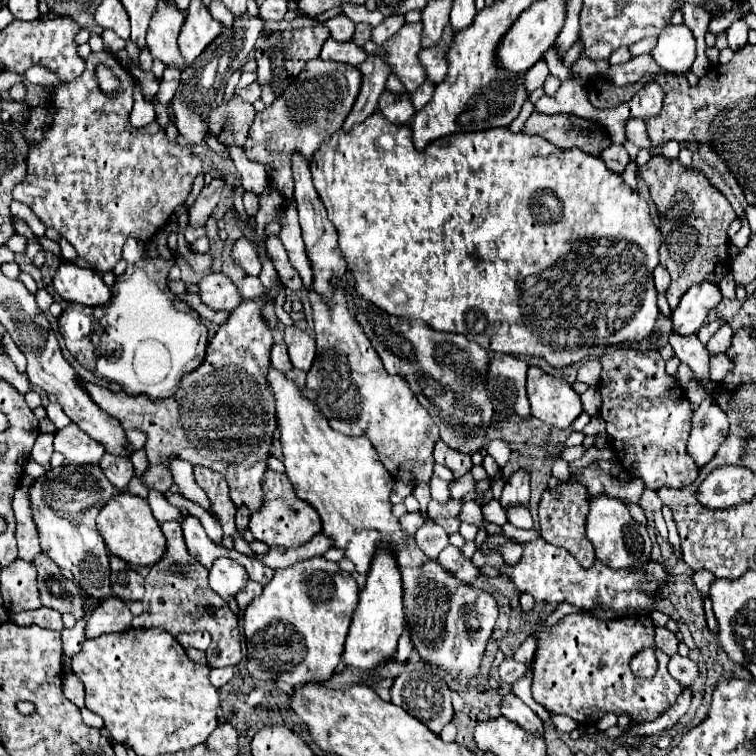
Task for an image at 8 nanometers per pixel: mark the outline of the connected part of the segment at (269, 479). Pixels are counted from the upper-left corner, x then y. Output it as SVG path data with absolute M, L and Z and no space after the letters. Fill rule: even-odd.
M266 471L264 481L262 481L262 489L264 489L264 505L258 513L250 515L250 531L254 533L254 537L258 541L264 541L270 547L276 547L276 545L300 547L322 531L320 515L312 509L310 503L296 497L294 487L290 485L290 481L284 473Z

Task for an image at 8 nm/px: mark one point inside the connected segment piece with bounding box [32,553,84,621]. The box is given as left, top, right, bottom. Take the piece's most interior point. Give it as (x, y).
(56, 591)

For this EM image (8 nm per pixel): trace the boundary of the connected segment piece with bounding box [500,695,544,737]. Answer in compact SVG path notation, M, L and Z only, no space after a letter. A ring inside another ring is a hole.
M504 695L502 697L502 715L514 723L518 723L528 733L538 733L544 737L544 723L538 719L528 705L524 705L516 695Z

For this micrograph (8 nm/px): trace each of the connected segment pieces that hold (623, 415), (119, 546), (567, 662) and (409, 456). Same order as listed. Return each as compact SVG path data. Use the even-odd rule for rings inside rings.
M610 349L602 359L602 379L600 379L600 395L602 407L600 415L606 423L606 433L612 439L612 447L620 465L632 475L644 481L646 489L660 489L660 487L686 487L696 481L698 467L694 459L686 451L686 441L690 435L692 425L692 405L684 397L682 387L674 377L664 373L664 359L658 351L642 353L634 349Z
M120 493L102 507L98 515L98 533L104 537L110 553L130 565L150 567L158 563L166 551L166 537L152 515L148 501L130 493Z
M644 613L626 615L614 621L600 621L588 615L566 615L554 627L540 629L538 633L538 649L534 657L534 677L532 677L532 697L550 713L568 715L582 727L596 725L606 713L616 713L616 715L624 713L624 715L630 715L630 719L636 723L654 721L662 713L666 713L676 703L678 695L684 691L684 687L668 673L666 669L668 661L670 657L654 647L654 623ZM648 647L656 651L658 671L650 679L636 677L630 671L630 659Z
M336 281L336 293L330 303L324 303L318 293L310 293L310 303L314 309L314 325L316 325L316 359L306 377L306 387L316 391L316 407L330 421L334 431L340 431L350 437L368 437L372 447L378 451L384 467L396 481L404 481L408 485L428 483L432 477L432 447L438 441L438 427L432 423L428 411L418 403L404 377L388 375L382 367L378 353L372 349L368 337L362 331L362 325L356 323L354 315L348 311L346 297L340 289L340 281Z

